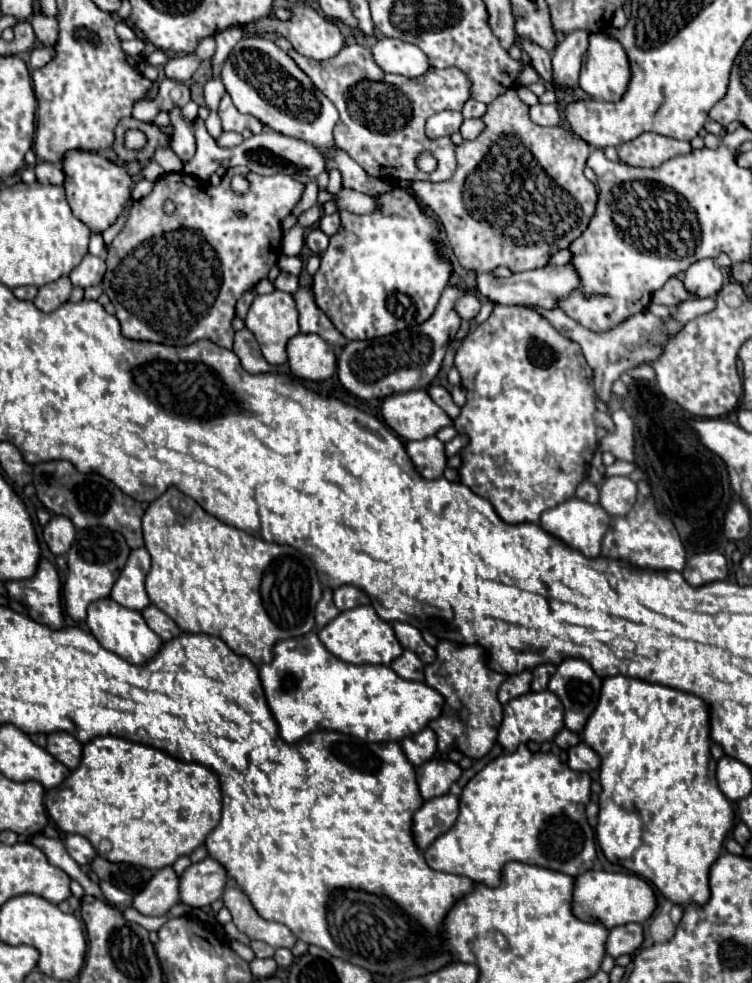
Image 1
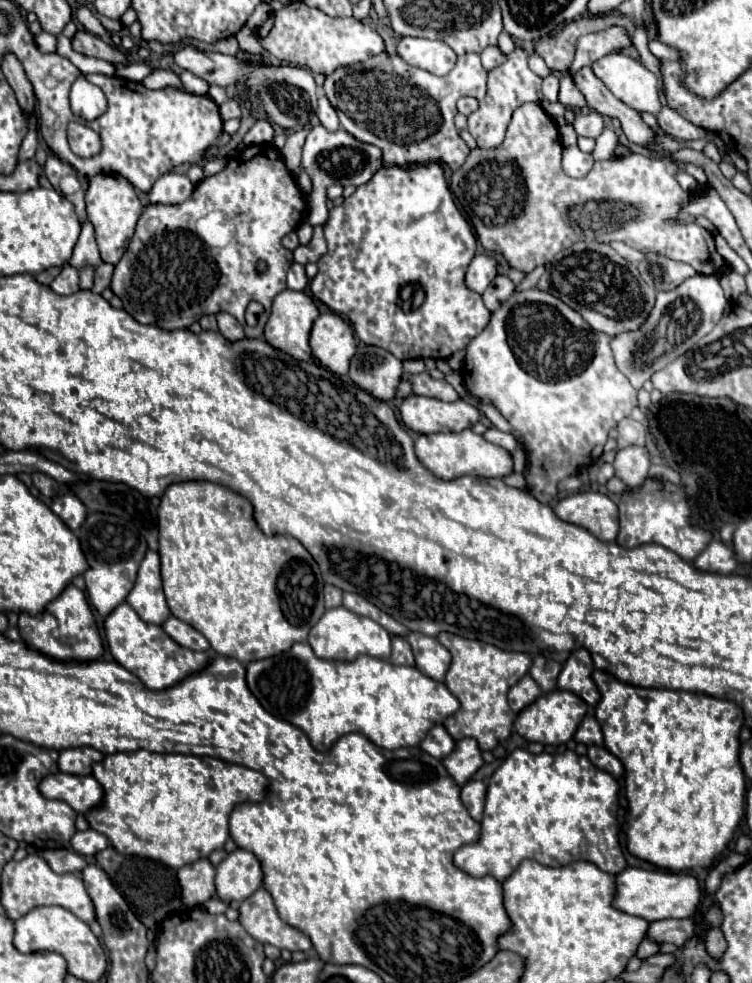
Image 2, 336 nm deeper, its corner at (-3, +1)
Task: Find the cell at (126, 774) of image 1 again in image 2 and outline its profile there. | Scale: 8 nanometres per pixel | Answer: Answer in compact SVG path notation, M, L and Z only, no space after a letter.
M143 749L105 755L103 761L93 765L93 777L103 787L103 801L85 813L89 827L103 833L119 853L161 861L173 869L205 859L215 849L223 849L229 839L229 815L233 807L243 801L261 801L267 787L267 777L263 773L243 765L231 765L215 757L181 753L161 755Z

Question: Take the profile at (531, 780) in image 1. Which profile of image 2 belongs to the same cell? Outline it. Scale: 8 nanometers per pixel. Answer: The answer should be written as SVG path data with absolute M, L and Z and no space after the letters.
M515 749L487 783L487 799L479 839L475 843L459 847L455 851L453 863L473 877L491 875L497 881L505 881L523 859L535 859L543 865L553 867L583 859L595 863L605 873L617 875L627 867L627 861L619 847L619 827L615 821L617 793L617 781L575 751L565 751L561 755L533 755L525 749Z

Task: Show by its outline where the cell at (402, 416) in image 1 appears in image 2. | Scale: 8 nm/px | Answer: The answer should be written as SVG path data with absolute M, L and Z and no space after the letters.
M409 395L399 407L403 423L415 433L439 433L439 431L463 431L479 421L479 411L457 399L445 403L431 397Z

